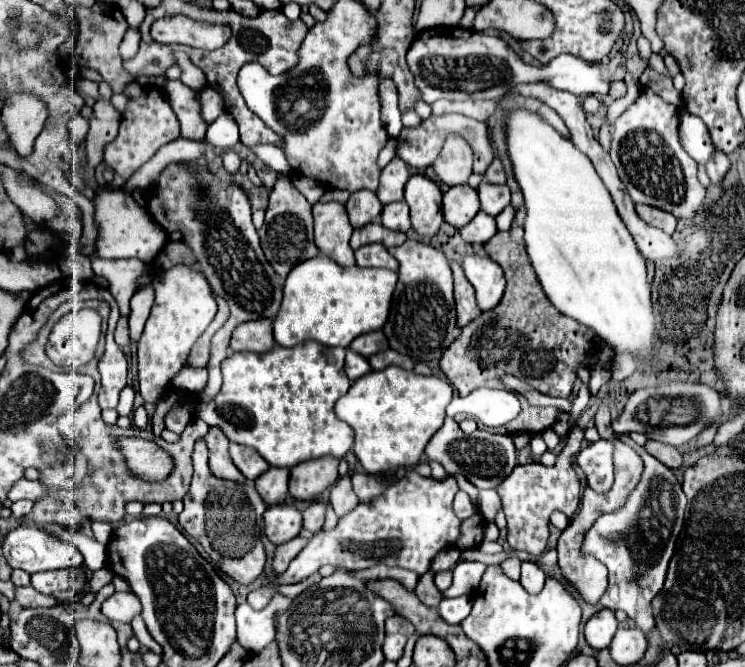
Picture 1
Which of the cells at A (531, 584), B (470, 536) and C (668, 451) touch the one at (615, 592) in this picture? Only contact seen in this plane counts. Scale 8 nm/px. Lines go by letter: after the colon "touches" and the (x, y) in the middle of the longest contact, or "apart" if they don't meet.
A: apart
B: apart
C: touches (657, 459)

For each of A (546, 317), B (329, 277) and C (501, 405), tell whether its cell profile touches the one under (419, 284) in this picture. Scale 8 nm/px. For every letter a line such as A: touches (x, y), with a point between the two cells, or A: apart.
A: touches (443, 353)
B: touches (390, 300)
C: apart

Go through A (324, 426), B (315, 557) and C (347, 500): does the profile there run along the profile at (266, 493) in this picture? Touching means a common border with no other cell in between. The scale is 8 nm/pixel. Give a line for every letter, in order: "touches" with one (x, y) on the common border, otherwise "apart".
A: touches (280, 467)
B: apart
C: apart

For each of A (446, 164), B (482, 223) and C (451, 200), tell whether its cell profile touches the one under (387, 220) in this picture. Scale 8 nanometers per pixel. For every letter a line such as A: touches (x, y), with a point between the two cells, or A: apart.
A: apart
B: apart
C: apart

